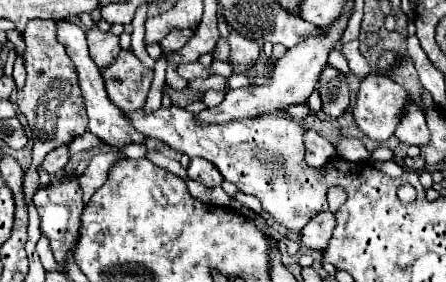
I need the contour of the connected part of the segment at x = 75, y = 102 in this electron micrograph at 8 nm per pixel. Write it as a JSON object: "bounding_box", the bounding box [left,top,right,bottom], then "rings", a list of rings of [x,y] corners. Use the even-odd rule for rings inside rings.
{"bounding_box":[17,21,87,169],"rings":[[[31,21],[27,23],[27,29],[23,33],[25,39],[25,69],[27,69],[27,81],[17,91],[17,105],[19,111],[27,117],[31,133],[33,133],[33,161],[31,165],[37,169],[43,157],[73,141],[77,135],[83,135],[87,131],[87,113],[81,97],[81,89],[77,85],[77,73],[73,67],[73,61],[69,59],[65,47],[58,42],[56,35],[57,21]]]}

